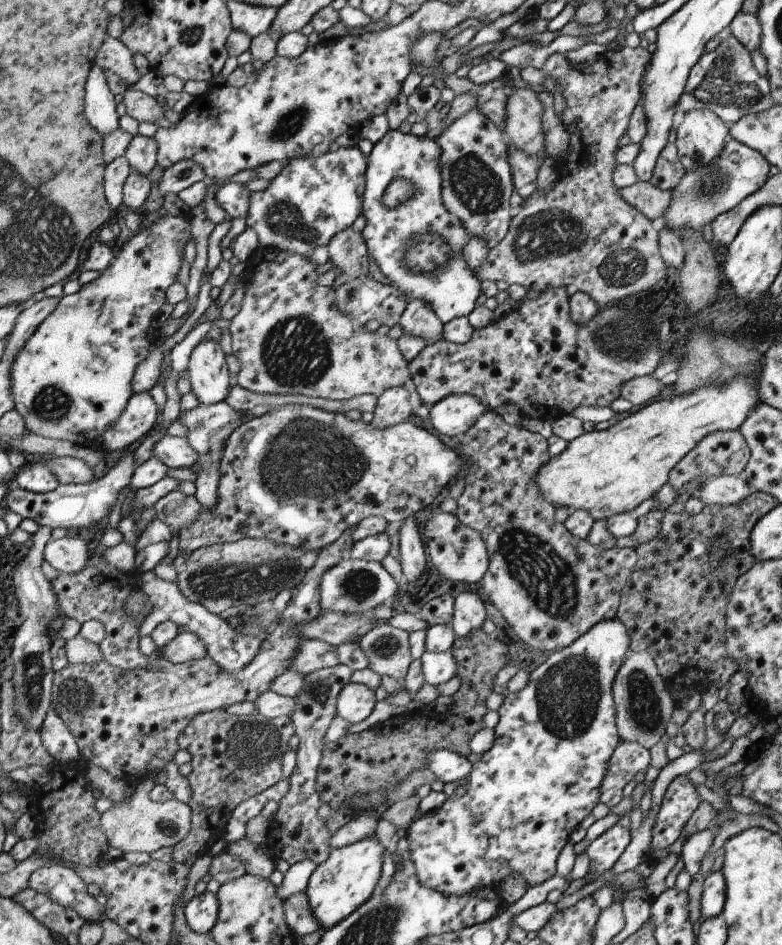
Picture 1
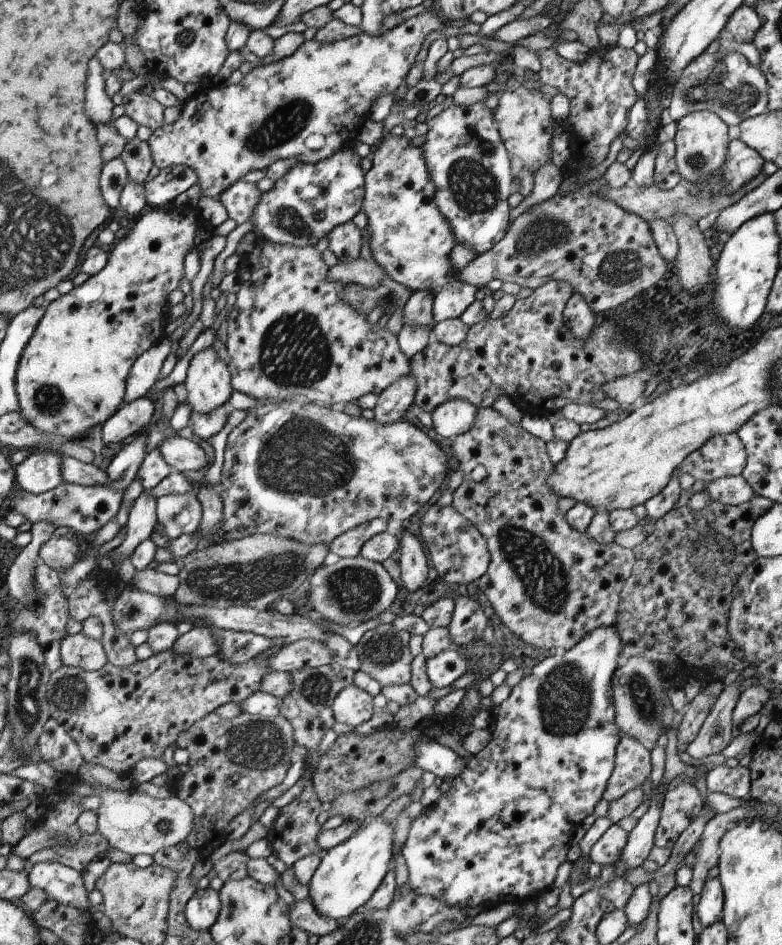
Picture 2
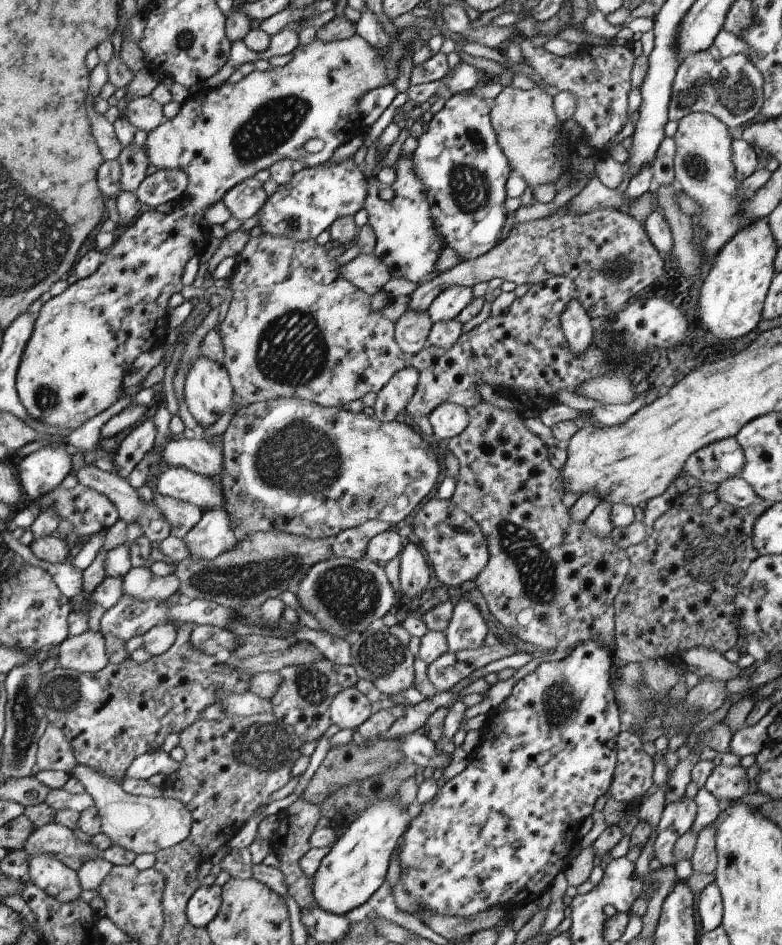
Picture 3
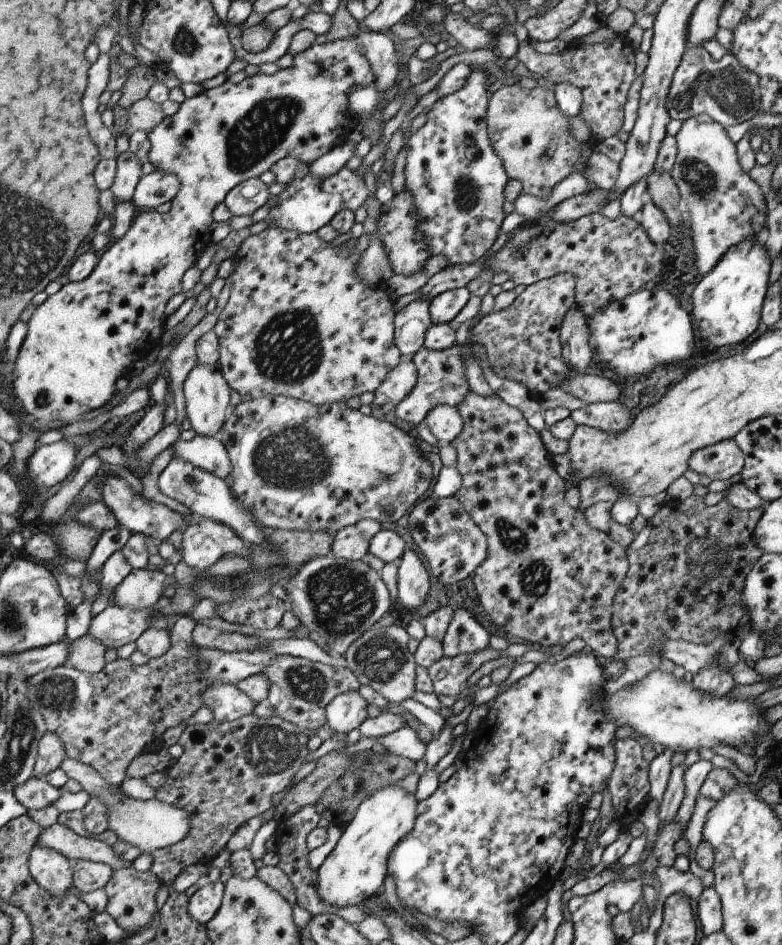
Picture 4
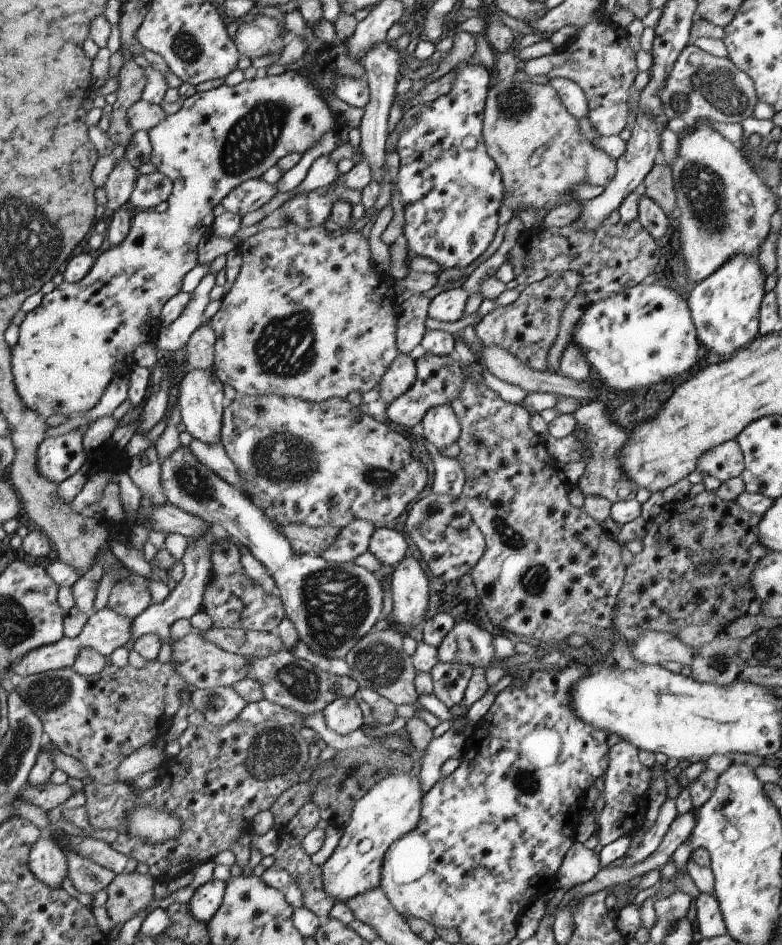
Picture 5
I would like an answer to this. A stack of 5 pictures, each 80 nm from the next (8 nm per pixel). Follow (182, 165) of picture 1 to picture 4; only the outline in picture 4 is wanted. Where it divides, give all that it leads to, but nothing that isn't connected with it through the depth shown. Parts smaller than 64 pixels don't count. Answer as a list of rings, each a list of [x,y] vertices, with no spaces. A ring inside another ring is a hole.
[[[158,169],[142,175],[131,198],[137,208],[156,208],[172,201],[180,190],[181,180],[177,174]]]

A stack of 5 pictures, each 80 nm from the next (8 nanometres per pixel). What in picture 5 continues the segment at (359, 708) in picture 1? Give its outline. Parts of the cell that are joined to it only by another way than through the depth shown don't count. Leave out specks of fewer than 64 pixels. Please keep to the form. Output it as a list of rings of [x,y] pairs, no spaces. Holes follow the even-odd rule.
[[[340,697],[328,703],[323,710],[325,723],[329,730],[338,734],[350,734],[362,726],[362,710],[354,697]]]

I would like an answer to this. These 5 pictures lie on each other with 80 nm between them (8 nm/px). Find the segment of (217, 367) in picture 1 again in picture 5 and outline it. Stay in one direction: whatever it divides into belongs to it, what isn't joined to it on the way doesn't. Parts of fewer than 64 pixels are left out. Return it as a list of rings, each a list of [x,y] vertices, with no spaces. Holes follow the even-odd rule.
[[[193,369],[185,374],[178,390],[178,406],[182,415],[182,422],[194,439],[201,440],[207,445],[220,441],[222,430],[222,412],[224,412],[224,392],[222,381],[211,369]]]

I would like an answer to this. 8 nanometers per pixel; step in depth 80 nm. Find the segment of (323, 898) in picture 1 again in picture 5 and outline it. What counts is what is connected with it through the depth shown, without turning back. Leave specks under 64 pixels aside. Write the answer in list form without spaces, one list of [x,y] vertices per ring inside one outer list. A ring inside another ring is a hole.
[[[398,773],[383,778],[356,802],[347,824],[341,828],[336,850],[321,865],[323,889],[334,902],[346,903],[381,887],[385,854],[394,842],[417,828],[423,800],[419,776]]]

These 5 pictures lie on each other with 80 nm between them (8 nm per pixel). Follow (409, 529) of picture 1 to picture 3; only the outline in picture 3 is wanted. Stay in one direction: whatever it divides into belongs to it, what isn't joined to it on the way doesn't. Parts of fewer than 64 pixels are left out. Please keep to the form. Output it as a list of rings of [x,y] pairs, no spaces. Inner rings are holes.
[[[409,542],[400,552],[401,589],[410,597],[420,594],[430,580],[430,568],[420,549],[415,543]]]

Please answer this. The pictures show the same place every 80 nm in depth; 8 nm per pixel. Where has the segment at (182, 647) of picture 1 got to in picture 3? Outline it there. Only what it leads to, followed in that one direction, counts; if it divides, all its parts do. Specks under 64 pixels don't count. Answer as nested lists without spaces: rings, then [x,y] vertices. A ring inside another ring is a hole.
[[[196,625],[190,633],[189,643],[192,648],[207,655],[215,655],[227,648],[230,652],[235,649],[235,634],[230,630],[210,625]]]

